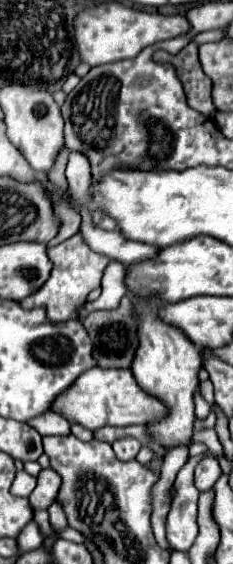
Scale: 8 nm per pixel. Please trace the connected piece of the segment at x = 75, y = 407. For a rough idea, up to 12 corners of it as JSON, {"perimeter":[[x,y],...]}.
{"perimeter":[[91,368],[55,400],[89,430],[167,416],[131,370]]}

